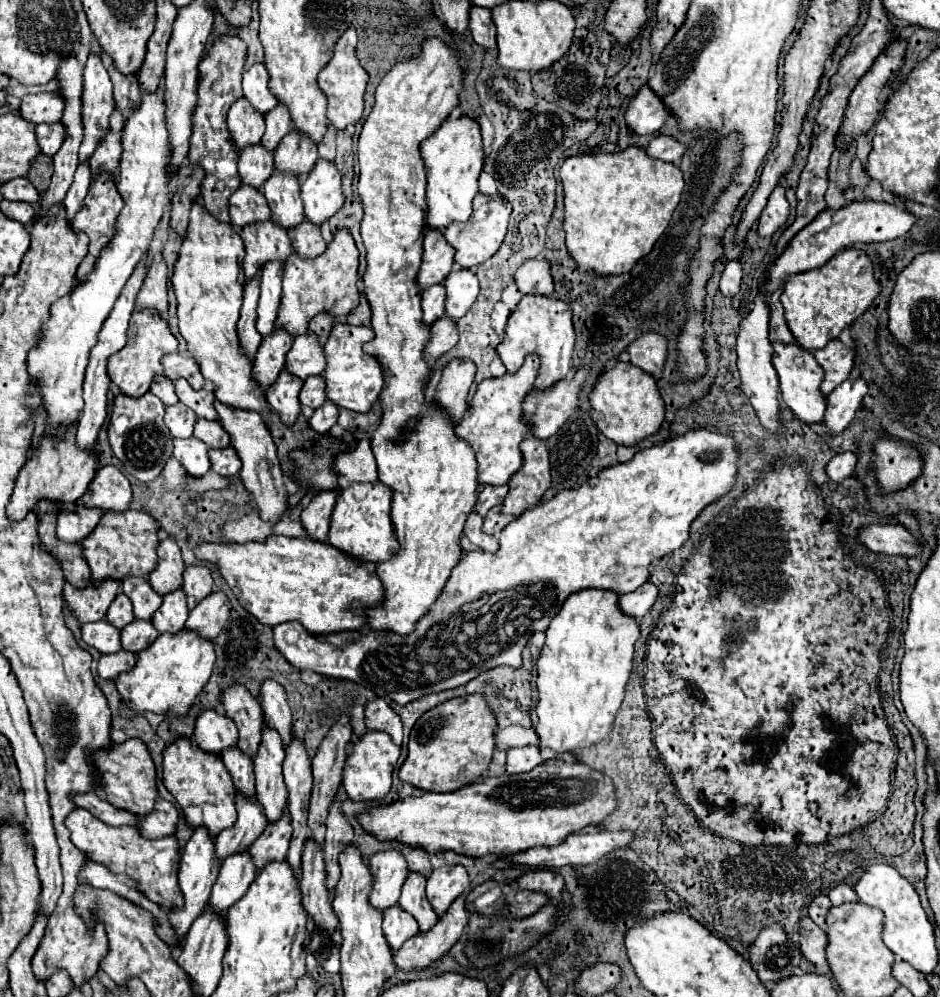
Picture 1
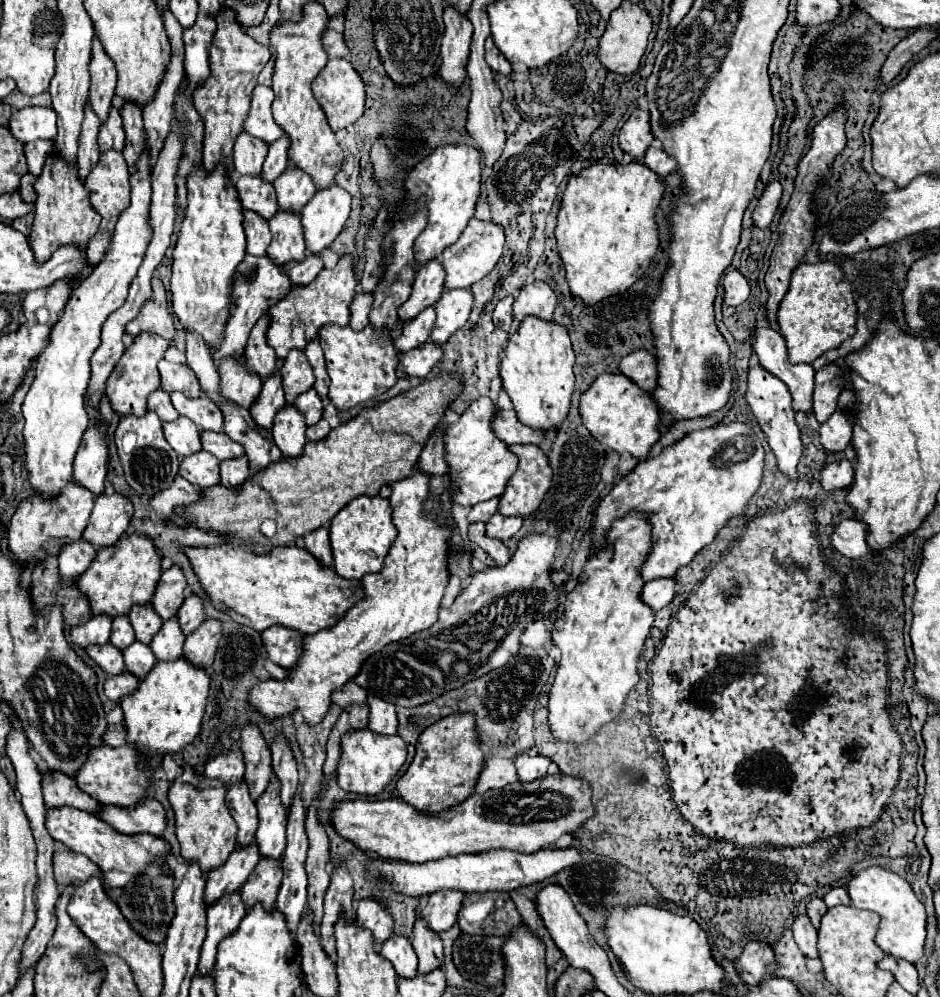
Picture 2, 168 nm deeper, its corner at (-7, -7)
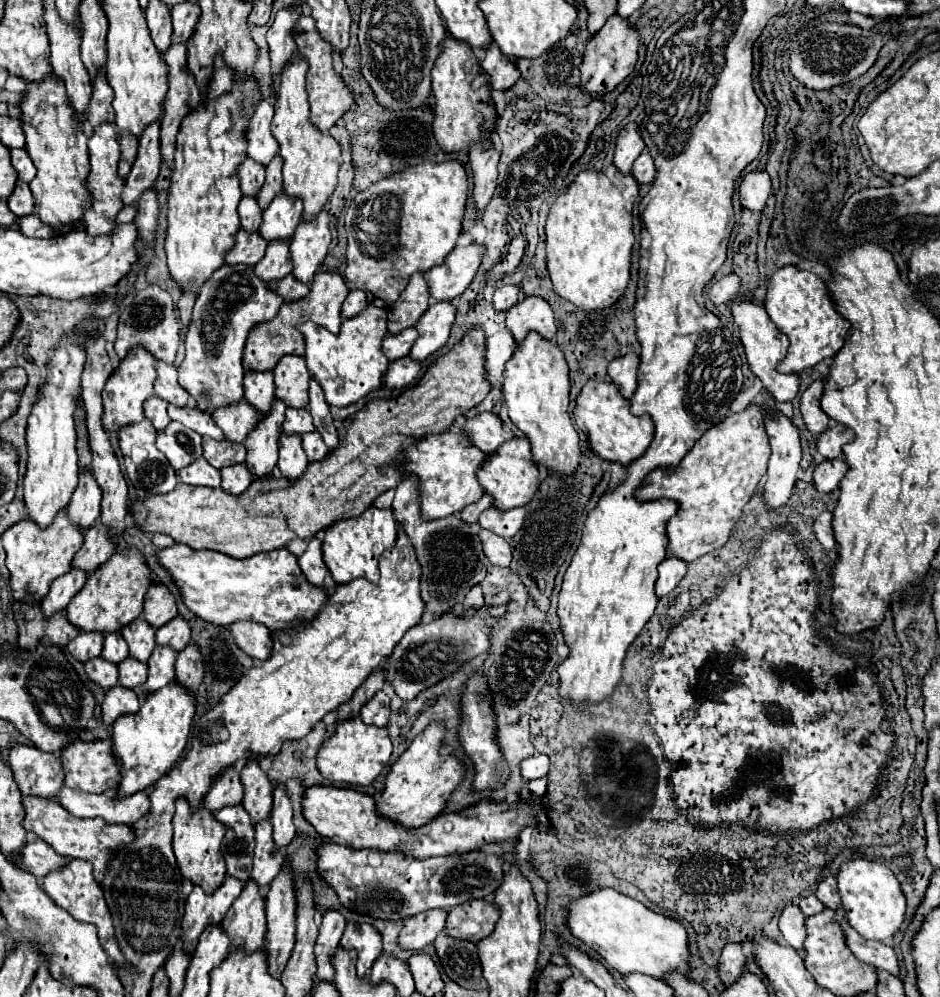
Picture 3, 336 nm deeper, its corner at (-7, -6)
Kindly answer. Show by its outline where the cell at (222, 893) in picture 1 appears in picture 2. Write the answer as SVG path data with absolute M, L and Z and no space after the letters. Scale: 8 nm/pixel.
M239 892L223 896L217 904L209 906L207 910L207 938L201 948L201 960L197 972L211 972L215 966L215 954L217 946L225 936L231 936L237 928L243 916L247 914Z

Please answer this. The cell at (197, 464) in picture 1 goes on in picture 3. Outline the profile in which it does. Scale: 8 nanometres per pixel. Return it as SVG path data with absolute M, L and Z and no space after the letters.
M205 457L183 467L179 471L179 479L187 485L205 485L205 487L219 487L221 485L221 473L217 469L213 469L213 465L207 463Z

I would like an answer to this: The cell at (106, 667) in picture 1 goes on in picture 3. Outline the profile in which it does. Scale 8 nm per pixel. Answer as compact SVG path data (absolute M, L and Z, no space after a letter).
M115 685L115 687L111 687L105 693L105 699L103 699L103 705L101 705L101 709L103 709L103 721L109 725L119 715L133 713L139 707L141 707L141 703L139 703L139 697L137 697L137 693L133 689Z

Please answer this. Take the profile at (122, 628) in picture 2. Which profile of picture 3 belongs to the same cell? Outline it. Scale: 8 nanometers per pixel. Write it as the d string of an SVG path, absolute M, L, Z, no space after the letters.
M113 631L113 633L105 635L105 645L103 645L101 655L105 659L109 659L111 663L121 663L129 655L129 645L125 645L125 639L119 631Z

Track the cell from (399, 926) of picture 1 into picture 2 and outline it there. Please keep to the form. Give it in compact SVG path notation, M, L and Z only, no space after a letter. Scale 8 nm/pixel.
M393 934L379 952L385 960L389 960L397 972L399 978L413 978L417 976L417 956L413 952L411 940L405 936Z

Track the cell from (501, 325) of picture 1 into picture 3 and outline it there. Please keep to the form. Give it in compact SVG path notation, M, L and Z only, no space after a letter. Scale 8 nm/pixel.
M503 285L495 291L493 295L493 307L495 311L507 311L509 307L513 307L519 299L517 299L519 287L517 285Z

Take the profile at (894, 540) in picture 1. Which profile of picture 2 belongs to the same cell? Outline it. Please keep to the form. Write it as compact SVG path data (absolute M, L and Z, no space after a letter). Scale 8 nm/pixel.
M841 520L831 534L831 546L847 558L873 554L867 546L867 528L857 520Z

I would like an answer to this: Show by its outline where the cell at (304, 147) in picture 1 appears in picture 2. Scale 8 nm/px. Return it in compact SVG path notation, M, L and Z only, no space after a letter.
M287 166L287 170L273 184L277 192L277 208L291 210L295 214L299 214L315 194L313 180L293 166Z

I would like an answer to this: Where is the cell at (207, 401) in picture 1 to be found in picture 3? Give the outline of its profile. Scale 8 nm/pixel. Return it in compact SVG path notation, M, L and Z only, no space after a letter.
M169 405L167 411L173 421L179 421L185 427L197 431L203 439L217 439L217 441L225 439L221 427L217 427L209 411L203 411L199 407L177 407L177 405Z

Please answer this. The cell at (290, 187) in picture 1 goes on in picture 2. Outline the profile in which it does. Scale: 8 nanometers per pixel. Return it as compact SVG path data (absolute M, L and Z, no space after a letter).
M277 212L271 220L271 234L273 240L267 248L269 258L273 264L283 266L287 262L301 262L305 260L305 242L303 242L303 228L299 214L293 212Z

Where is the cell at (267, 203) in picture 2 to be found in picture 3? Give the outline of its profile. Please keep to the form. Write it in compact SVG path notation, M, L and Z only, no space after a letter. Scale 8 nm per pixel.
M245 195L239 203L239 215L241 215L241 227L247 231L257 231L263 221L263 211L255 197Z

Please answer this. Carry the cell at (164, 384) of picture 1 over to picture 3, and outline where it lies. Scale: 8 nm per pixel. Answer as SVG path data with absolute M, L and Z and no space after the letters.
M155 395L149 397L143 403L143 409L145 409L145 417L151 419L151 423L157 431L165 429L171 423L171 417L167 415L167 403L161 401L161 397L155 397Z

